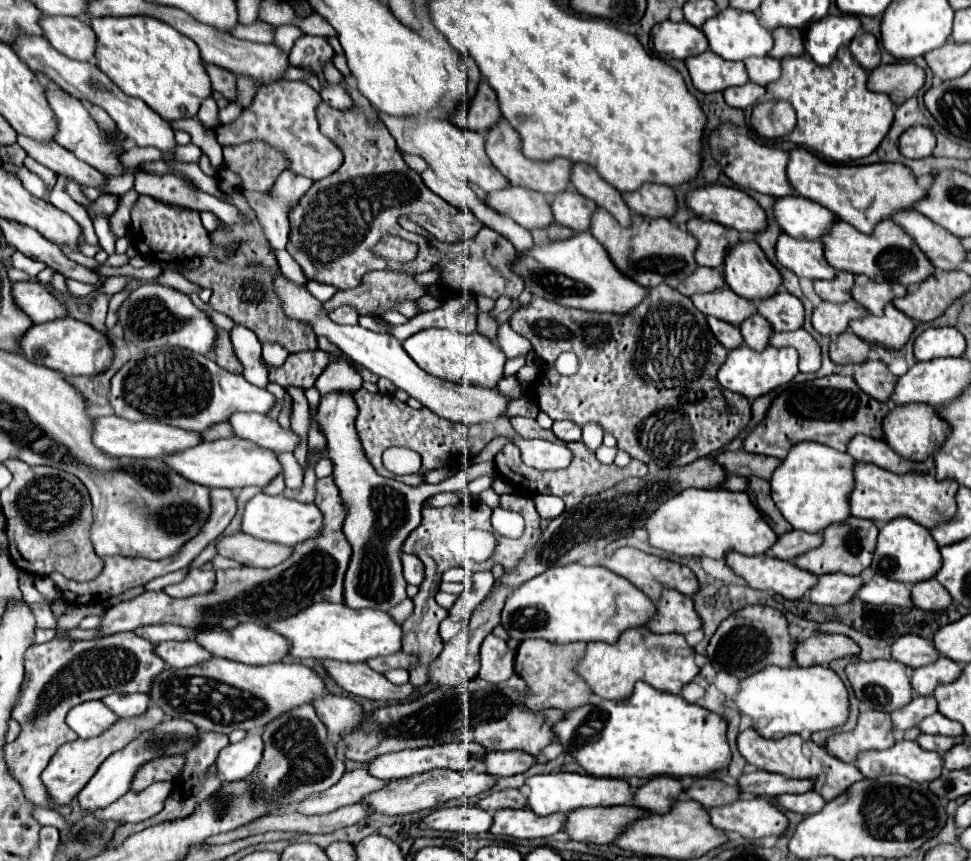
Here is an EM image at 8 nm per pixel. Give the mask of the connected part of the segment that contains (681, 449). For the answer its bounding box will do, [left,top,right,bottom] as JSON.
[510,284,750,466]

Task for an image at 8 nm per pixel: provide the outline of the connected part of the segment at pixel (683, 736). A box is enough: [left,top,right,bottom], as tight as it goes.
[552,682,730,778]

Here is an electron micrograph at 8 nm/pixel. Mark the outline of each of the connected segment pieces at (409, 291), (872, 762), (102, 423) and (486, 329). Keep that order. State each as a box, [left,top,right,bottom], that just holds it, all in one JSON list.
[[324,272,426,314],[854,738,942,782],[92,416,202,458],[477,311,498,342]]

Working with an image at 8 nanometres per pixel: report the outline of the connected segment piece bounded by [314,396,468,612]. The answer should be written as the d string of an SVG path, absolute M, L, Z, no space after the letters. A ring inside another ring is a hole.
M326 396L322 398L314 420L328 442L328 458L332 460L334 470L338 470L332 476L346 506L346 520L342 532L346 534L346 540L352 546L352 560L344 578L344 604L350 608L374 608L388 612L390 608L408 598L408 584L402 576L400 564L400 546L404 544L408 534L420 524L422 504L430 496L440 492L466 492L468 474L460 470L452 478L436 486L408 486L380 476L364 456L364 448L354 428L356 414L358 410L352 396Z

